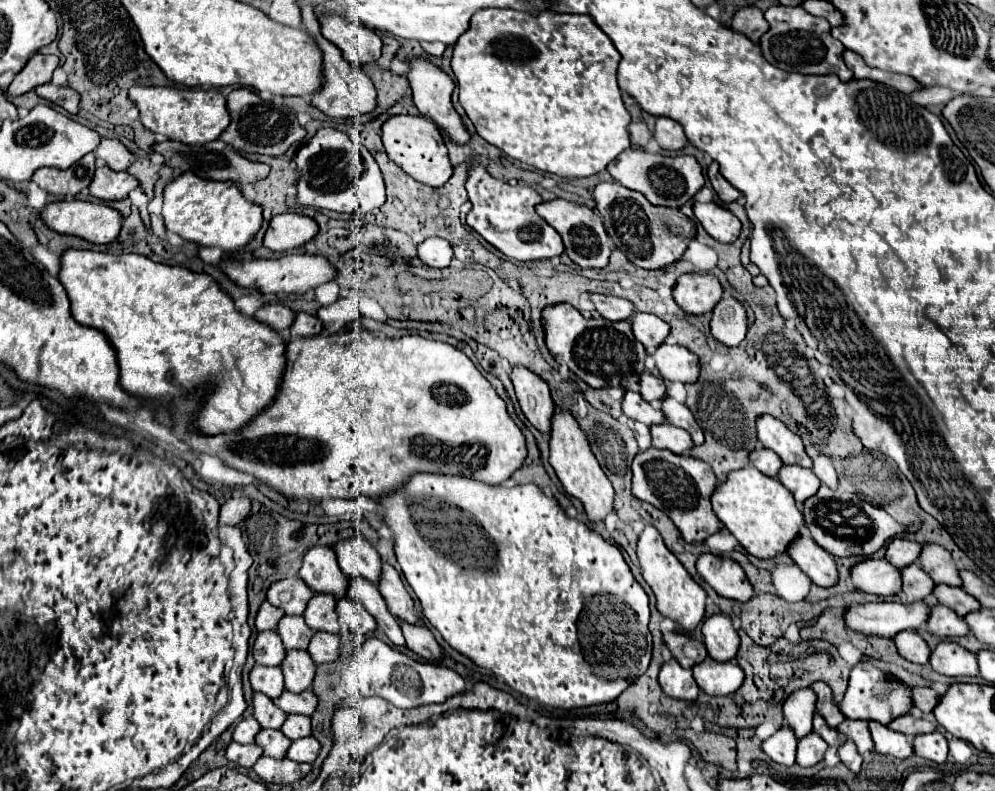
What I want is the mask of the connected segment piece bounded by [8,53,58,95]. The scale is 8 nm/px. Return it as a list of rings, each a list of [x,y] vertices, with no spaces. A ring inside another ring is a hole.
[[[40,53],[32,55],[30,61],[26,63],[26,67],[14,77],[8,93],[10,95],[24,95],[24,93],[36,89],[38,85],[50,83],[56,67],[58,67],[56,55],[40,55]]]

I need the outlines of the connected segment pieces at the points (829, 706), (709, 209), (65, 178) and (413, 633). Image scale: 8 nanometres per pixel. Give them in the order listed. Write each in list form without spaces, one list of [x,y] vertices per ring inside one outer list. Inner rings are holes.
[[[822,681],[814,683],[812,689],[814,689],[816,695],[818,695],[818,703],[816,703],[818,713],[826,719],[826,723],[828,723],[830,727],[838,727],[846,717],[844,717],[844,713],[840,713],[838,705],[834,703],[832,689],[830,689],[826,683],[822,683]]]
[[[696,203],[694,215],[710,237],[720,243],[734,243],[740,235],[740,221],[718,203]]]
[[[88,153],[68,169],[42,167],[38,169],[38,173],[32,175],[32,181],[46,193],[74,197],[92,183],[92,177],[94,177],[94,153]]]
[[[402,623],[402,631],[406,637],[408,649],[412,649],[416,655],[420,655],[426,661],[434,661],[434,663],[440,663],[444,659],[442,647],[438,645],[434,635],[426,627]]]

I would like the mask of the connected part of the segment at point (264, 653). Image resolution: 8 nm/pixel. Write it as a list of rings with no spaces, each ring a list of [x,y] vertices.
[[[264,631],[256,637],[252,655],[258,665],[278,667],[278,665],[282,665],[284,657],[286,657],[286,649],[276,631]]]

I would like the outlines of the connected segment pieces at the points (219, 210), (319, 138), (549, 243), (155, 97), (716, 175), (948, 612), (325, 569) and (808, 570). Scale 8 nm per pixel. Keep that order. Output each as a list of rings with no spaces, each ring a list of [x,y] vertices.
[[[182,173],[164,187],[162,217],[166,229],[180,235],[186,241],[202,247],[222,247],[226,253],[236,253],[248,245],[248,241],[262,227],[262,209],[244,199],[234,183],[216,183],[200,179],[194,173]]]
[[[324,127],[320,129],[294,157],[300,177],[298,177],[298,201],[308,207],[316,209],[330,209],[330,211],[340,211],[340,213],[368,213],[376,207],[380,207],[386,201],[386,189],[384,189],[384,179],[380,173],[378,163],[370,155],[368,149],[356,147],[352,139],[336,129]]]
[[[482,165],[468,167],[468,177],[464,187],[472,203],[466,223],[506,257],[526,263],[536,259],[560,257],[564,253],[562,237],[558,237],[558,233],[546,221],[542,221],[542,217],[538,217],[538,213],[534,211],[534,207],[544,199],[532,187],[508,185],[500,179],[494,179]]]
[[[132,87],[130,101],[140,111],[140,121],[152,133],[162,133],[186,145],[204,145],[222,135],[230,123],[226,97],[216,89],[188,89],[188,87]]]
[[[716,161],[708,167],[708,179],[710,179],[712,189],[718,193],[718,197],[720,197],[722,203],[732,203],[732,201],[736,201],[736,199],[740,197],[740,191],[734,189],[734,187],[720,175]]]
[[[934,605],[928,621],[928,631],[938,637],[962,637],[970,633],[970,627],[952,609],[944,605]]]
[[[312,547],[304,555],[300,579],[316,593],[330,593],[336,599],[348,597],[348,577],[340,573],[338,561],[330,547]]]
[[[800,535],[788,549],[794,563],[820,587],[834,587],[838,583],[838,569],[834,557],[814,543],[812,537]]]

